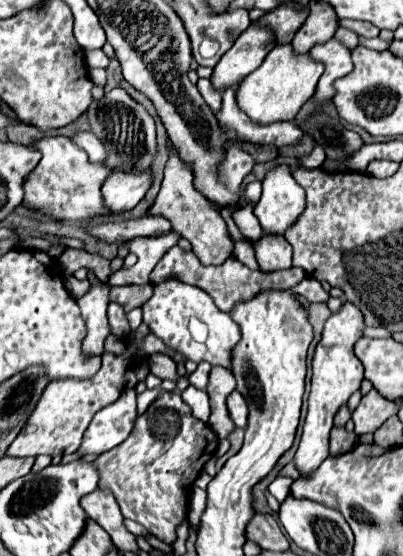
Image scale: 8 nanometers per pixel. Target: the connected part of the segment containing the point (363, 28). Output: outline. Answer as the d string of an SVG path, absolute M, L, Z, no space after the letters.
M342 20L340 26L346 26L350 30L354 30L358 36L364 36L364 38L376 38L378 36L378 28L370 22L360 22L360 20Z

